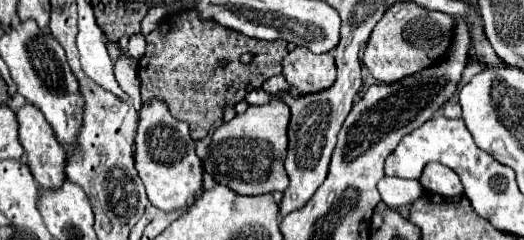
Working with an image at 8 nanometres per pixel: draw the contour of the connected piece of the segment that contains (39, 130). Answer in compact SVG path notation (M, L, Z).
M24 105L18 113L18 123L20 123L20 143L26 151L26 163L34 175L34 179L38 181L40 189L48 191L48 189L58 189L62 187L62 183L66 181L66 173L64 173L64 167L66 167L66 157L68 153L64 151L64 147L56 141L54 133L52 133L52 127L48 125L48 121L44 119L44 115L34 107L34 105Z

